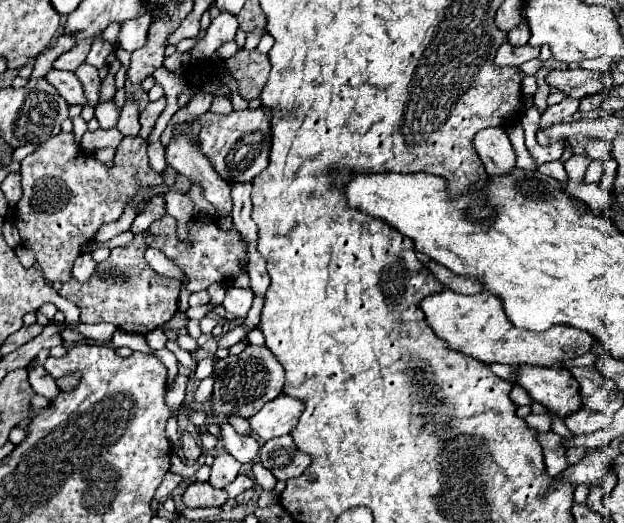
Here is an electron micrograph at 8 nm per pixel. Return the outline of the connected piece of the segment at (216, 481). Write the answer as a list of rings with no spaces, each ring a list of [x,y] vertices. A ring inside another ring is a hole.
[[[222,452],[214,458],[214,464],[212,464],[212,474],[210,474],[210,484],[214,488],[224,488],[228,486],[236,476],[238,476],[238,470],[240,470],[242,464],[238,464],[238,460],[234,460],[230,454]]]

